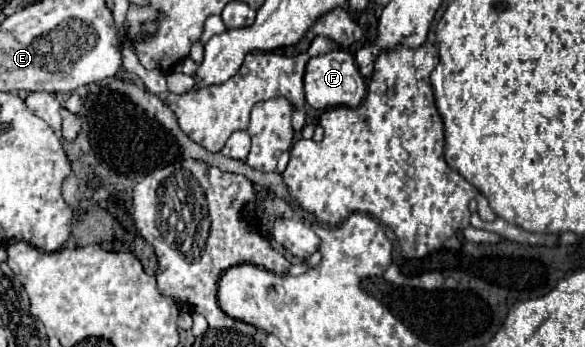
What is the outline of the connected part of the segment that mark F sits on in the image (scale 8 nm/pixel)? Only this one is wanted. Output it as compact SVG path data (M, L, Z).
M334 49L324 55L316 55L308 61L304 71L304 93L312 109L324 111L330 107L356 107L366 95L366 79L360 75L354 57L344 49Z

